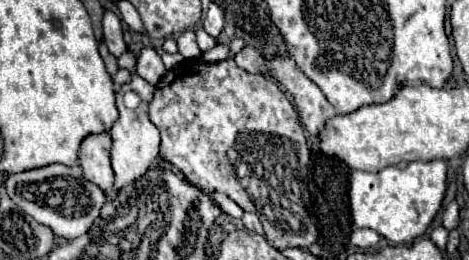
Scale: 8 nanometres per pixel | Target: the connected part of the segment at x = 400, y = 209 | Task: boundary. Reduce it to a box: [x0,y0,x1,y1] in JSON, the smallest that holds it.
[348,160,446,244]

